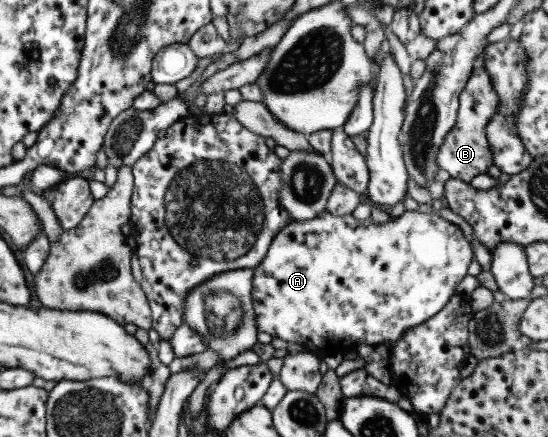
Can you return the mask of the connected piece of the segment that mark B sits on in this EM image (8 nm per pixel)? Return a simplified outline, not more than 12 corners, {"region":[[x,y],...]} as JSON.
{"region":[[477,65],[436,155],[451,178],[487,174],[486,125],[500,100]]}

